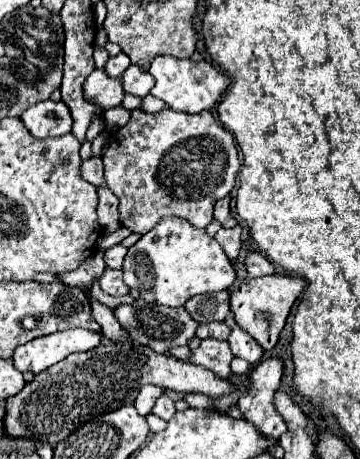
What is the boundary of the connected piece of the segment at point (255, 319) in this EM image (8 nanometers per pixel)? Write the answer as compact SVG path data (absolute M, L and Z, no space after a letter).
M263 275L263 277L247 277L241 287L231 291L231 311L235 315L235 321L243 331L247 331L265 351L273 349L273 345L279 339L279 333L285 325L285 319L297 301L299 293L303 291L305 281L301 277L287 277L287 275Z

